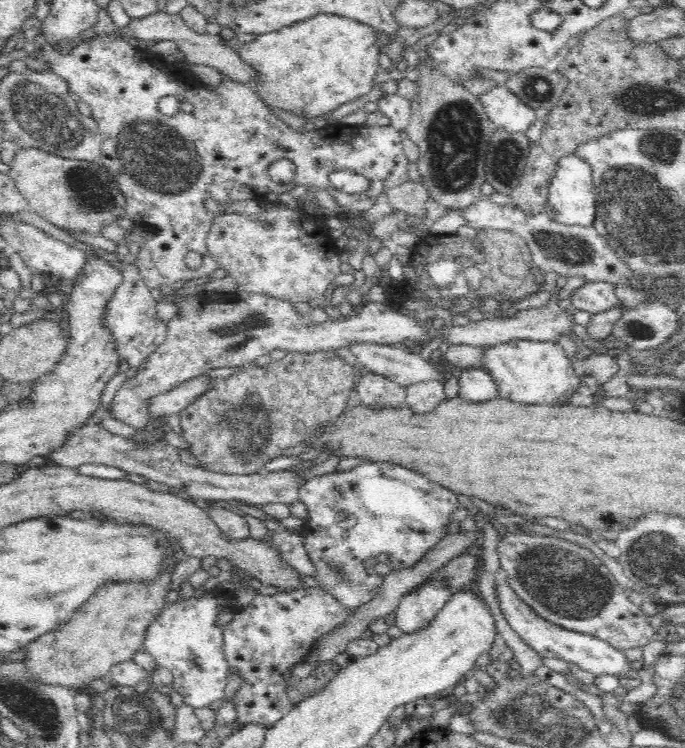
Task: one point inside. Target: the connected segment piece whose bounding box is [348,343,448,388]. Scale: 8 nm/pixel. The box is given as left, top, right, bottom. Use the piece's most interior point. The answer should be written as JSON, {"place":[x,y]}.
{"place":[404,368]}

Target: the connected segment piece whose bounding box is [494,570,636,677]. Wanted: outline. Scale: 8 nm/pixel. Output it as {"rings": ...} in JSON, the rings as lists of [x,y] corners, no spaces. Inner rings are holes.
{"rings":[[[502,570],[495,574],[494,594],[496,594],[498,608],[500,608],[504,620],[508,622],[510,628],[522,639],[526,646],[530,646],[542,657],[560,658],[566,662],[574,663],[596,677],[604,674],[615,675],[626,670],[634,671],[636,666],[628,662],[623,651],[614,648],[607,640],[584,632],[567,630],[550,620],[545,620],[524,599],[520,598]]]}

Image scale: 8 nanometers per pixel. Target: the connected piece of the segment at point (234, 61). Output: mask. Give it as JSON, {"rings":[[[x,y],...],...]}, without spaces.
{"rings":[[[158,12],[156,15],[151,15],[141,20],[131,20],[128,26],[118,28],[116,32],[107,34],[112,41],[126,41],[134,44],[146,45],[150,41],[161,42],[170,40],[176,44],[178,50],[183,52],[185,56],[184,65],[188,70],[194,66],[208,66],[216,68],[222,72],[226,79],[237,81],[244,84],[249,84],[252,80],[252,71],[248,69],[247,65],[237,57],[237,52],[224,44],[224,40],[216,33],[216,31],[209,31],[207,33],[199,34],[192,28],[189,28],[179,15],[168,15],[164,12]]]}

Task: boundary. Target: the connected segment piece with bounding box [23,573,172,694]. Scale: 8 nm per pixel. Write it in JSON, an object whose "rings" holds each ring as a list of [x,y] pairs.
{"rings":[[[172,573],[164,574],[148,586],[118,584],[100,590],[100,594],[76,611],[76,615],[63,628],[28,644],[23,659],[27,678],[41,687],[65,688],[74,694],[92,693],[90,686],[94,682],[110,682],[112,668],[132,660],[136,652],[143,651],[148,630],[160,619],[166,606],[165,598],[170,588],[171,575]]]}

